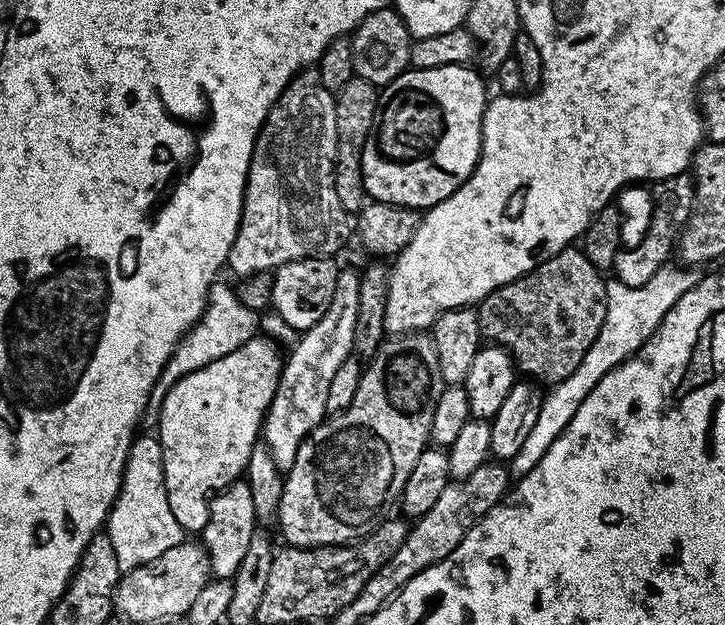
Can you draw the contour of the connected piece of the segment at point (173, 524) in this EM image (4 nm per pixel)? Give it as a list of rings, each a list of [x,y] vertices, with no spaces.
[[[140,434],[133,439],[122,474],[120,493],[108,512],[106,535],[110,542],[114,542],[114,554],[118,554],[118,566],[122,570],[152,564],[154,558],[162,558],[170,546],[185,543],[184,527],[170,510],[164,477],[164,451],[155,435]]]

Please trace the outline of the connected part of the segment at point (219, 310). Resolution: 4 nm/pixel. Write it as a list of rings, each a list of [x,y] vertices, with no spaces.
[[[223,282],[213,284],[208,289],[208,301],[204,313],[198,318],[196,325],[176,343],[175,350],[170,354],[162,374],[155,382],[147,406],[144,408],[144,414],[141,416],[141,427],[155,429],[159,425],[165,396],[177,381],[186,374],[194,374],[194,370],[202,370],[202,366],[210,366],[210,362],[218,362],[218,358],[226,358],[226,354],[231,354],[232,351],[238,350],[238,346],[250,342],[257,332],[258,312],[239,301],[232,284],[223,284]]]

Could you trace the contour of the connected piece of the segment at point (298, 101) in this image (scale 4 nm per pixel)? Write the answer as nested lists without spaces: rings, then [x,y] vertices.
[[[309,66],[296,73],[292,81],[282,90],[282,94],[274,102],[274,106],[266,114],[260,133],[256,136],[254,150],[248,167],[248,177],[244,183],[244,205],[240,211],[240,225],[236,231],[234,242],[230,246],[227,267],[233,268],[240,278],[258,274],[259,272],[272,272],[286,263],[300,259],[314,259],[316,257],[335,257],[335,252],[344,244],[348,232],[350,236],[350,216],[342,210],[342,202],[338,202],[338,194],[334,194],[334,186],[338,179],[336,171],[336,143],[338,130],[336,129],[336,98],[326,86],[322,86],[322,78],[315,67]]]

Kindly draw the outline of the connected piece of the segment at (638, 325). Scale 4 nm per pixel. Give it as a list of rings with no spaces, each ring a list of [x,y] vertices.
[[[672,267],[660,268],[658,274],[654,274],[654,278],[646,282],[646,286],[626,286],[615,278],[607,281],[606,322],[602,322],[602,330],[598,338],[594,338],[594,346],[586,350],[586,358],[582,358],[578,370],[574,370],[570,378],[551,385],[543,393],[538,418],[530,429],[530,435],[526,437],[526,443],[519,448],[518,454],[514,454],[510,461],[510,472],[513,477],[522,477],[530,470],[534,470],[534,466],[538,466],[542,454],[550,450],[554,438],[558,438],[558,434],[566,430],[570,418],[574,418],[586,394],[590,394],[590,390],[594,390],[594,386],[602,382],[602,378],[606,378],[610,370],[614,370],[621,362],[635,354],[652,337],[654,330],[658,330],[662,318],[666,318],[666,314],[676,305],[678,298],[682,298],[686,290],[696,285],[698,276],[697,273],[692,273],[695,271],[691,267]]]

